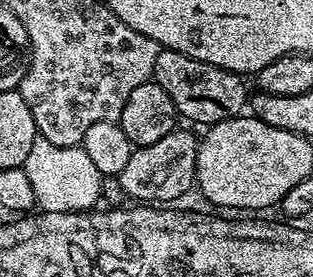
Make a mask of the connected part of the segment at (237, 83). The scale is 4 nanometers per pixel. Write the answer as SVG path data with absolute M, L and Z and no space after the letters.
M162 49L159 57L155 57L152 82L157 83L167 97L171 97L178 116L182 120L190 119L193 123L212 125L227 121L242 114L247 107L246 80L242 76L234 71L219 69L207 61L195 61L195 57L187 57L187 53Z

